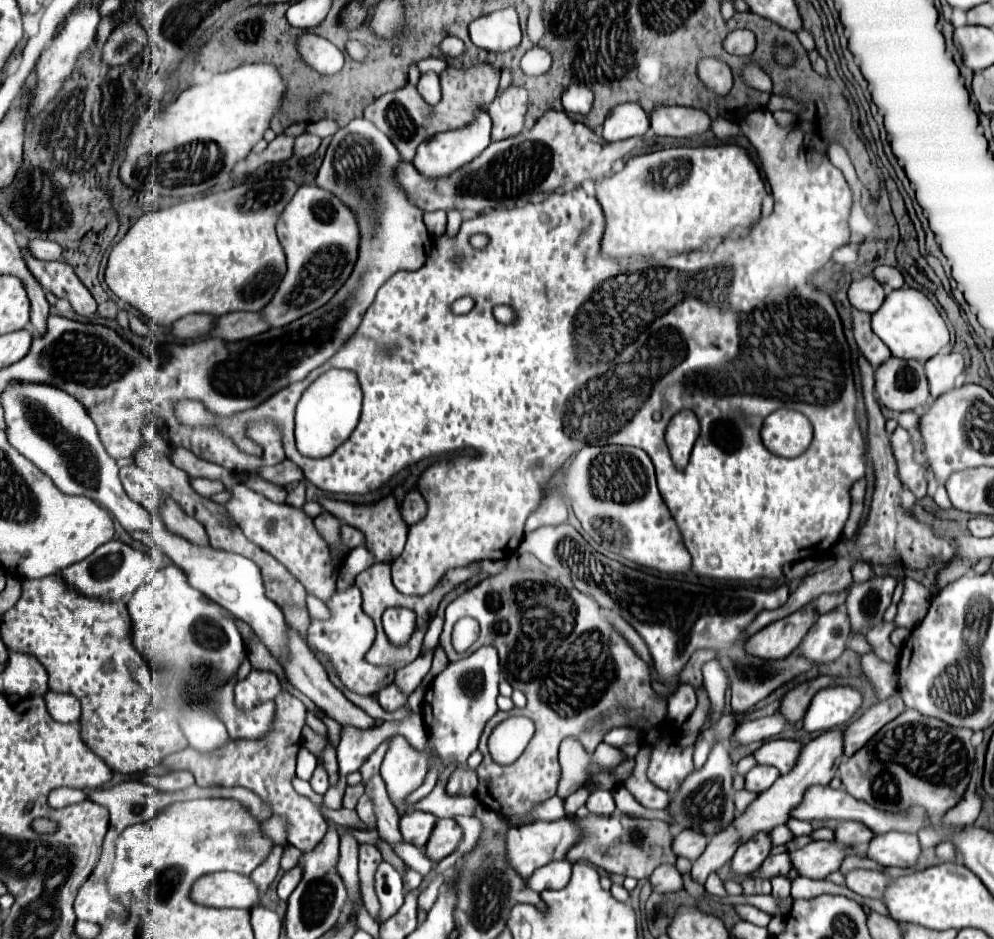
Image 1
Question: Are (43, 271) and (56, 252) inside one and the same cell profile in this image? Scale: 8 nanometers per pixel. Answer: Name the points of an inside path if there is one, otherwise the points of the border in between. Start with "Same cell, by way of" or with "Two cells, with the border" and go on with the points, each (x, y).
Two cells, with the border (23, 246), (28, 247), (28, 250), (30, 250), (30, 252), (40, 260), (67, 262)

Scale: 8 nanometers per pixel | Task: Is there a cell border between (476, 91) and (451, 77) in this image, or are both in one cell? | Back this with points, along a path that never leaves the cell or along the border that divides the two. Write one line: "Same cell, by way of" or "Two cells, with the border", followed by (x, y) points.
Same cell, by way of (457, 93)

